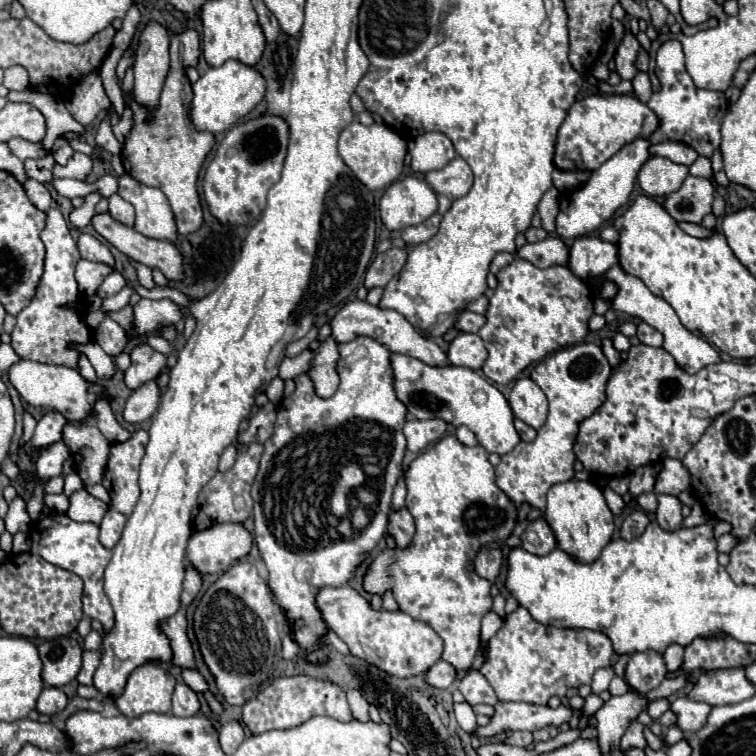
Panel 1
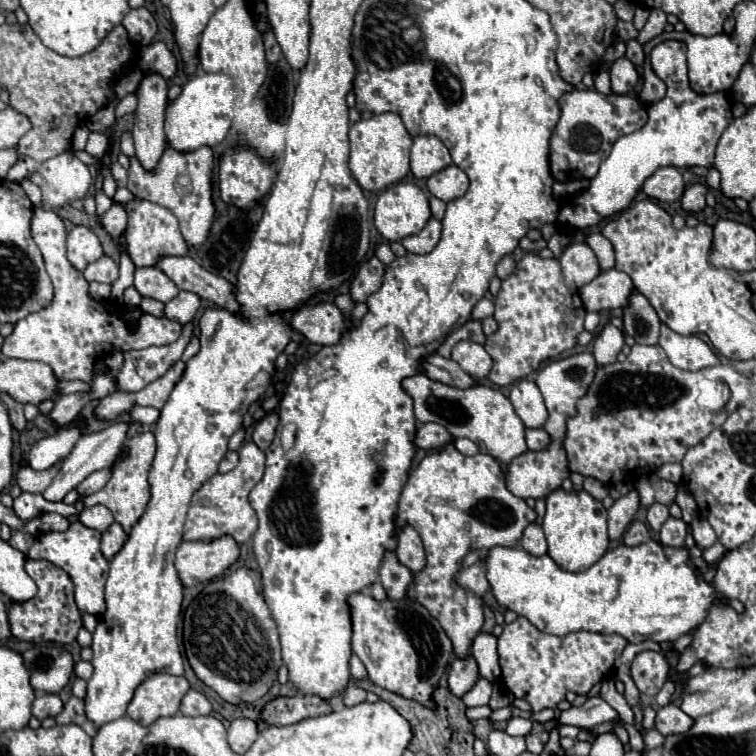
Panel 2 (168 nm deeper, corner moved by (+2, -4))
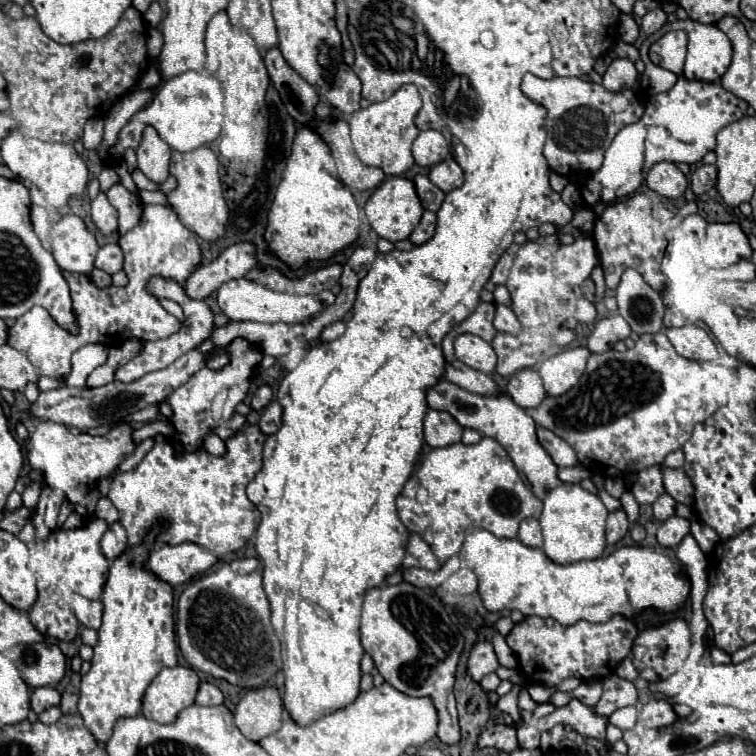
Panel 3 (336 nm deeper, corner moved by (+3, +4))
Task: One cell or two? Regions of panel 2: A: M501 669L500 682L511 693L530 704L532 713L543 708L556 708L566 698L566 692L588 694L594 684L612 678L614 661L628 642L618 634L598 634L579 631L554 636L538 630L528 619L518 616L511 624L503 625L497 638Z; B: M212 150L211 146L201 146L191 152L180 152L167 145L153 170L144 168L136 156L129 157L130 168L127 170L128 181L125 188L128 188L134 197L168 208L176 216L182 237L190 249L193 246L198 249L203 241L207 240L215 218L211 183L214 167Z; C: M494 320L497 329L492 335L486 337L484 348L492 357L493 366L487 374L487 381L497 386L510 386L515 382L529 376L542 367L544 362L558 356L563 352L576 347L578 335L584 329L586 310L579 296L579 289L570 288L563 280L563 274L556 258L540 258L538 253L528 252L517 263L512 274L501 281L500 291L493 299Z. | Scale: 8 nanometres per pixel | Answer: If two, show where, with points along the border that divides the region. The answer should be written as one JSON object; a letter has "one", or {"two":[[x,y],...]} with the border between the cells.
{"A":"one","B":"one","C":"one"}

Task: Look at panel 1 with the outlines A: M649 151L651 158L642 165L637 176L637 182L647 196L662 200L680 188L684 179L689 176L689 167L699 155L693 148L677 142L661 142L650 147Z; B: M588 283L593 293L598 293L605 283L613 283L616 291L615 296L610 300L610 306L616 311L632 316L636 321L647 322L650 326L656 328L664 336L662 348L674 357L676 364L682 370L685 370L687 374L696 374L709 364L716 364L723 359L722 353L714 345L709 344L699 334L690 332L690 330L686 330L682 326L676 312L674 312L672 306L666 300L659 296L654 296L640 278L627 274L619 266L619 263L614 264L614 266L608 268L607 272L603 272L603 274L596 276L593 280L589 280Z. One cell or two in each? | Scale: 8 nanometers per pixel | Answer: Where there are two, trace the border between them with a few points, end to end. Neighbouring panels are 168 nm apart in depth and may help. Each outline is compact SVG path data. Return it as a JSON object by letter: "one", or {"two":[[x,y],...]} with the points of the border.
{"A":{"two":[[651,155],[661,155],[675,163],[681,163],[688,167]]},"B":"one"}

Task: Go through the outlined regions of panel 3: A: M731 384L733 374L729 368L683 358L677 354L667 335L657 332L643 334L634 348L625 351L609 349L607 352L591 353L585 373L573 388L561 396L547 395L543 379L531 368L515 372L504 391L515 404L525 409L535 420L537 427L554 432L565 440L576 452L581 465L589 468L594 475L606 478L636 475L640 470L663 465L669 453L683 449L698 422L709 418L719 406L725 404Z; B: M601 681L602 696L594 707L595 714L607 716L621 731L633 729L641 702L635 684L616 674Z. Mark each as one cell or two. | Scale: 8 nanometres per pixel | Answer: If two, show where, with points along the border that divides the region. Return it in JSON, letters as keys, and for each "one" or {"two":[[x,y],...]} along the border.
{"A":{"two":[[548,395],[533,407],[525,409]]},"B":{"two":[[638,706],[635,704],[625,705],[607,716]]}}

